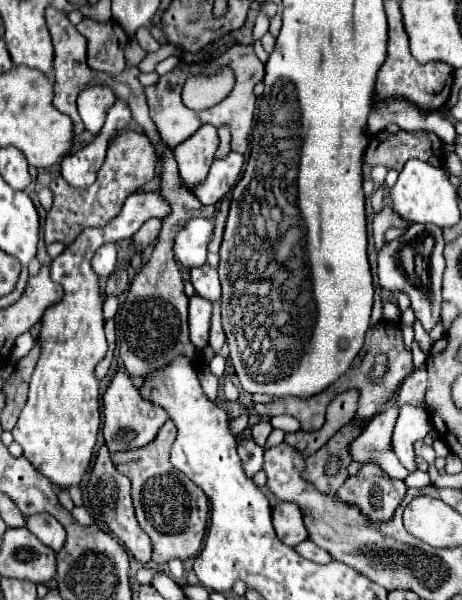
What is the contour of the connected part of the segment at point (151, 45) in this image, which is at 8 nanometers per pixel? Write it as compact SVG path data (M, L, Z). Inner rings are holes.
M142 26L142 28L136 32L136 40L140 42L140 46L142 46L146 52L156 52L158 46L160 46L160 44L152 38L148 26Z

